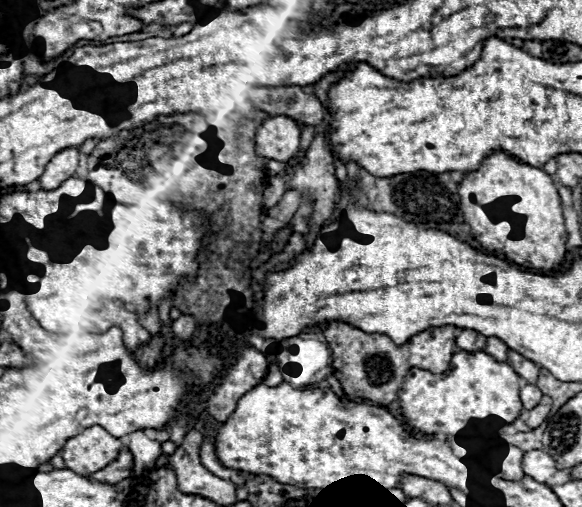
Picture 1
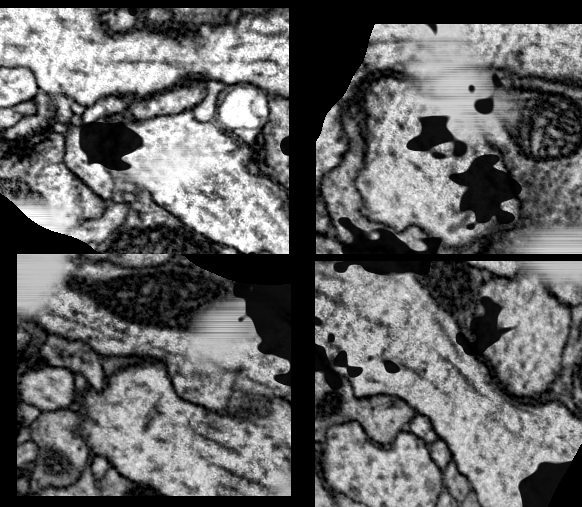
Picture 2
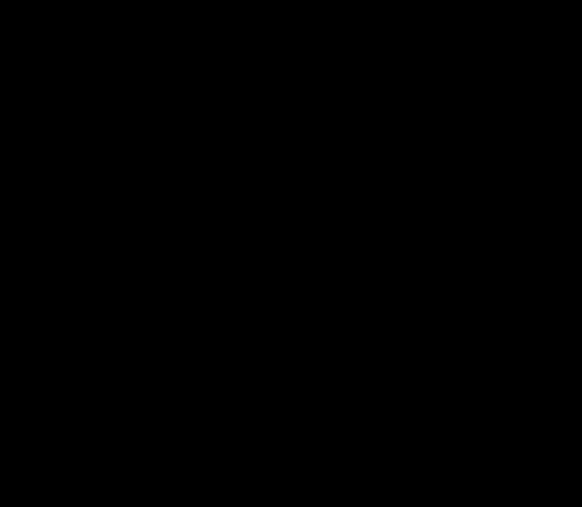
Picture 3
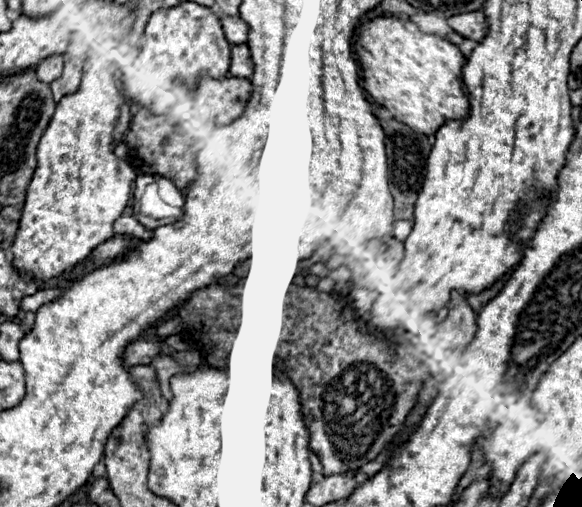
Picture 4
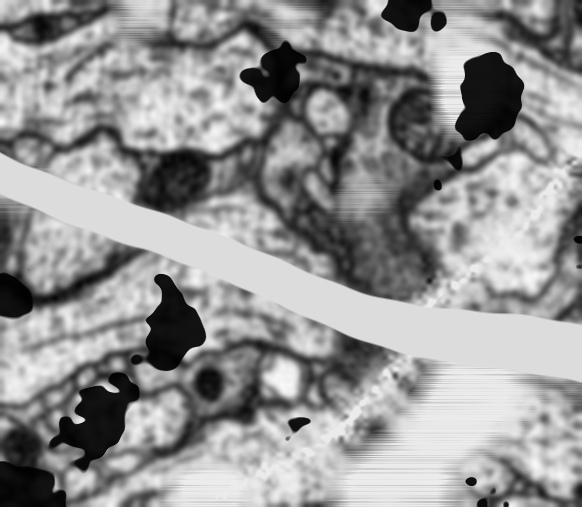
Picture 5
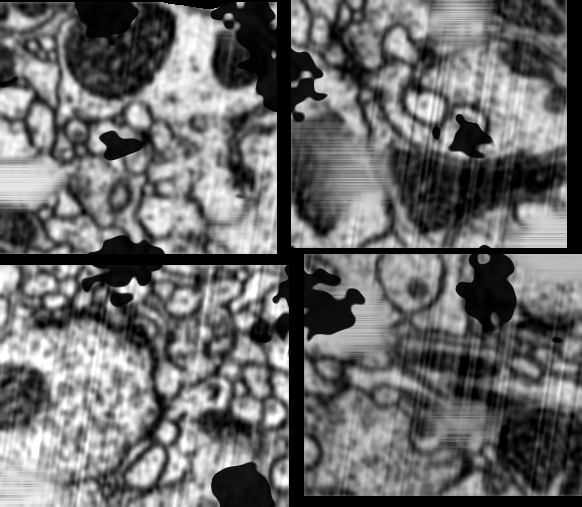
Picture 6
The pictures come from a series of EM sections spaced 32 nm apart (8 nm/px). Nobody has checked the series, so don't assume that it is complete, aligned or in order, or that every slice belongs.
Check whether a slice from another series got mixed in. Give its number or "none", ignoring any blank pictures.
6

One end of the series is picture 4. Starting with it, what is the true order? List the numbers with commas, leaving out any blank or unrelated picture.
4, 2, 5, 1

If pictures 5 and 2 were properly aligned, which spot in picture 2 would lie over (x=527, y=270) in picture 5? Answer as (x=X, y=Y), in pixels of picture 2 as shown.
(x=382, y=197)

